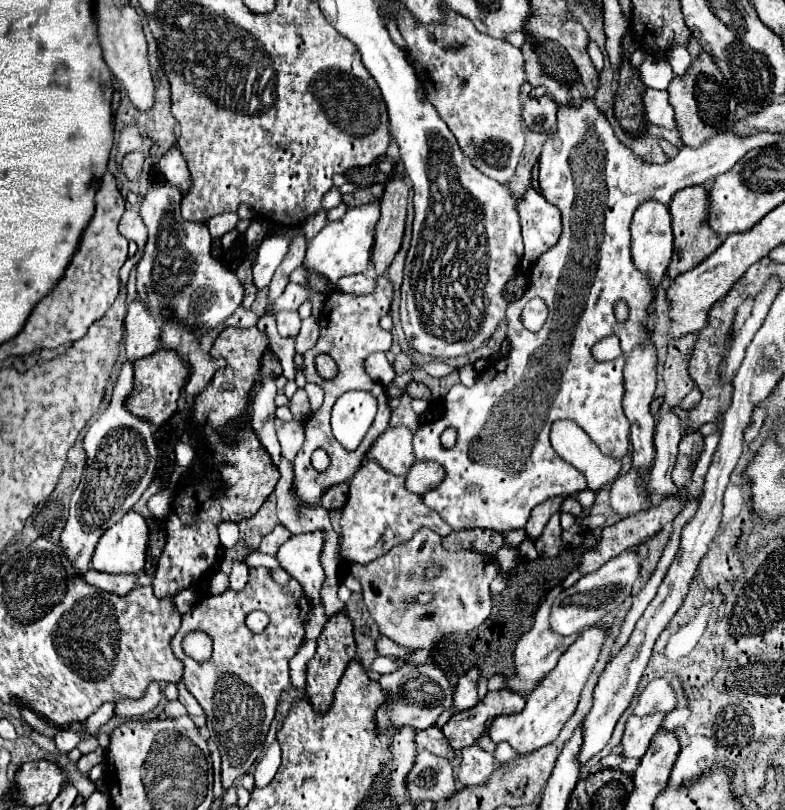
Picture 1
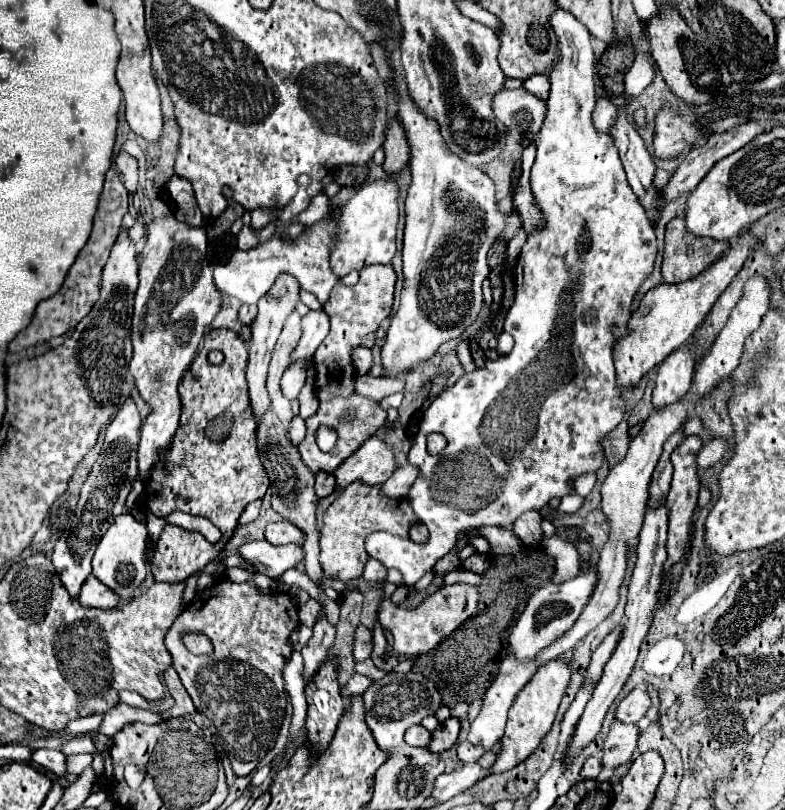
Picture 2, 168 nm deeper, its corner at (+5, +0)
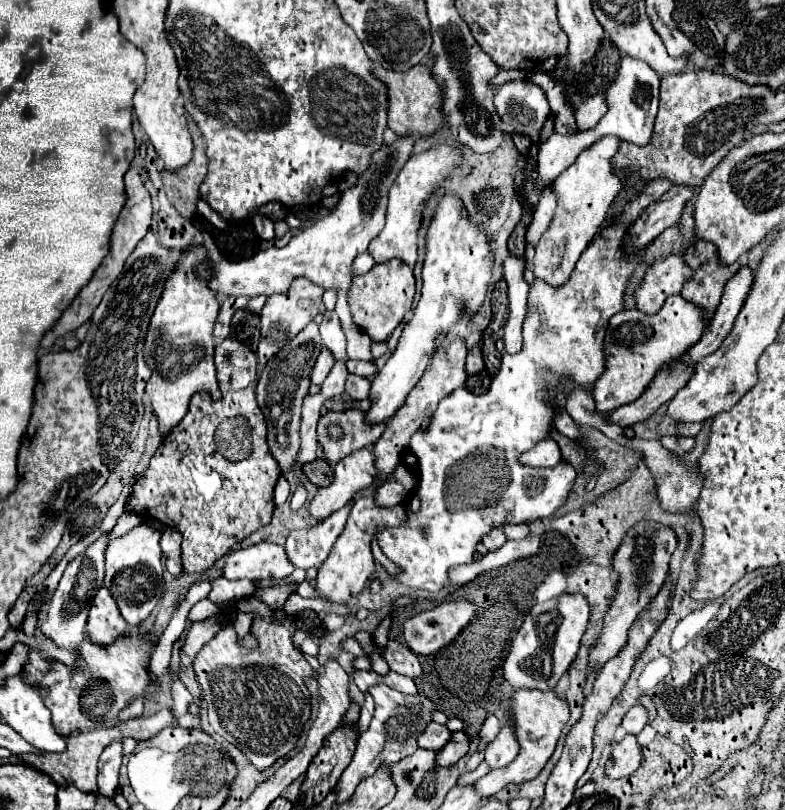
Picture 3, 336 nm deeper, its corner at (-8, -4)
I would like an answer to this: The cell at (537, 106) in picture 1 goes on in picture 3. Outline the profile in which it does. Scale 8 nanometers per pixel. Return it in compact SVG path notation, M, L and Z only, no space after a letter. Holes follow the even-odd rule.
M516 80L498 88L496 112L516 132L538 138L538 132L550 116L550 106L546 94L534 82Z

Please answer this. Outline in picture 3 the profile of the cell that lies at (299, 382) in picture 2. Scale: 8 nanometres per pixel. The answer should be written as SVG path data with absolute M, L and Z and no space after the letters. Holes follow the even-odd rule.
M322 348L322 352L318 354L318 358L316 358L316 362L314 362L314 370L312 370L312 376L310 376L312 384L322 384L324 378L328 376L328 372L332 370L332 366L334 366L332 354Z

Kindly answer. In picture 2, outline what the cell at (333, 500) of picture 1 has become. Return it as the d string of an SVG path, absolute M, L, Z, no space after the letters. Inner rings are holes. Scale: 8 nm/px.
M317 472L315 474L315 492L319 498L329 496L335 490L335 476L331 472Z

